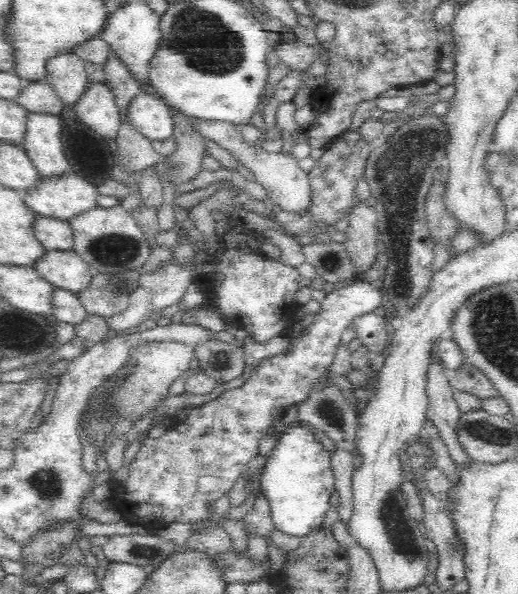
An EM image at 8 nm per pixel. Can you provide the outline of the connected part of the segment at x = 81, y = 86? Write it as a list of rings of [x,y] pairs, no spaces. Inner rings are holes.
[[[76,54],[48,60],[45,80],[66,107],[74,107],[91,83],[85,63]]]

